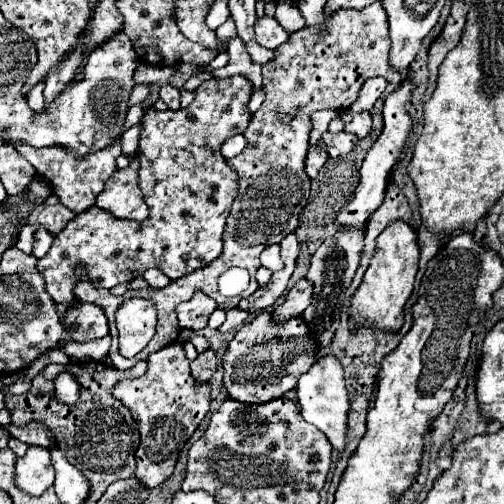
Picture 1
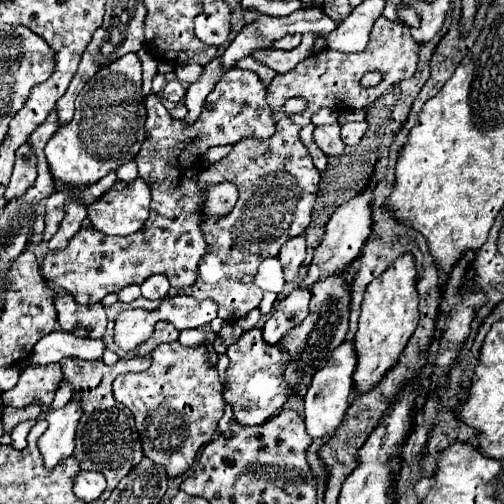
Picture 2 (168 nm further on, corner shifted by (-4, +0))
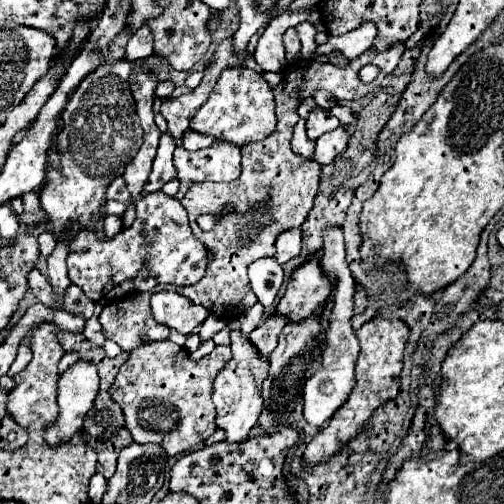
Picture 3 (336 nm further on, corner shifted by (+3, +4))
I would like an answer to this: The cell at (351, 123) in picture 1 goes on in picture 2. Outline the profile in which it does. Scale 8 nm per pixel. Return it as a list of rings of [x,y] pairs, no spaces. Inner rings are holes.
[[[362,120],[362,122],[346,122],[342,124],[342,140],[346,146],[356,146],[360,144],[360,138],[362,134],[366,132],[368,128],[368,122]]]

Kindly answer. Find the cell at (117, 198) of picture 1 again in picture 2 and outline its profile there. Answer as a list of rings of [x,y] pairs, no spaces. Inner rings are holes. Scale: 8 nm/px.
[[[142,178],[130,184],[116,182],[102,198],[88,206],[92,226],[104,234],[128,236],[136,232],[150,214],[150,188]]]

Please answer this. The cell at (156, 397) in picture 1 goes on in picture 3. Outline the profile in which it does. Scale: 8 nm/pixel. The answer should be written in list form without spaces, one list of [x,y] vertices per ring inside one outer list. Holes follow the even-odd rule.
[[[171,340],[143,344],[131,350],[109,394],[121,406],[133,440],[139,444],[161,444],[169,456],[199,448],[217,428],[215,406],[211,402],[213,380],[225,368],[227,360],[231,360],[229,346],[215,346],[209,356],[197,362],[189,360],[187,350]]]

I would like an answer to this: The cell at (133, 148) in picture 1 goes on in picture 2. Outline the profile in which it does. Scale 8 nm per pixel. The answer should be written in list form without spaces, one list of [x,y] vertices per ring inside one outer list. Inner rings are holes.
[[[132,158],[128,164],[122,164],[118,170],[116,170],[116,178],[118,180],[124,180],[124,182],[128,182],[128,180],[132,180],[132,178],[136,178],[138,176],[138,168],[136,168],[136,160]]]

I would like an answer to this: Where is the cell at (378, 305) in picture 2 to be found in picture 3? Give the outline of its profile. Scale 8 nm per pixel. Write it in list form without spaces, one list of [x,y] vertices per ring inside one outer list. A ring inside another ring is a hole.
[[[371,318],[367,324],[363,324],[357,330],[361,352],[355,368],[357,384],[353,388],[353,396],[349,396],[345,408],[341,408],[341,412],[337,412],[337,416],[333,416],[333,420],[329,420],[329,424],[307,444],[303,452],[303,468],[313,468],[323,462],[329,462],[343,444],[349,444],[353,438],[357,438],[363,432],[367,420],[381,404],[393,400],[399,394],[399,372],[403,366],[403,350],[407,336],[409,336],[409,326],[397,318],[393,320]]]

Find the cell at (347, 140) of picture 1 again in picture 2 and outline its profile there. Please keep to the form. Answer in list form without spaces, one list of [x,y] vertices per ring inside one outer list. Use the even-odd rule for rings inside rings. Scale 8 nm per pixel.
[[[318,126],[314,130],[314,142],[326,156],[338,156],[344,152],[344,142],[340,138],[340,126]]]

